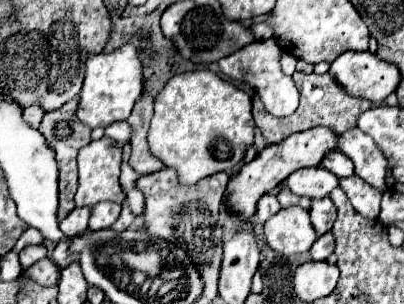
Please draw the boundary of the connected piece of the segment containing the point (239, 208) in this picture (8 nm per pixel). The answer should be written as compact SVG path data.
M311 128L311 130L305 130L305 132L297 132L297 134L291 134L289 138L285 138L283 142L265 146L251 162L247 162L239 170L239 174L229 178L227 190L225 190L225 194L227 194L225 196L225 206L233 214L239 214L241 220L249 220L255 214L257 200L263 194L267 194L275 186L279 186L295 170L305 168L305 166L321 164L321 156L325 156L333 148L337 148L337 136L329 134L329 130L325 130L325 128Z

